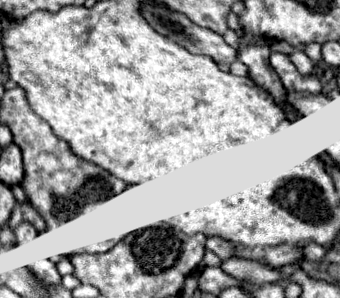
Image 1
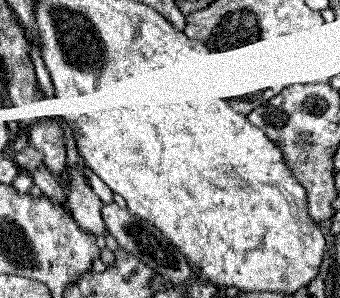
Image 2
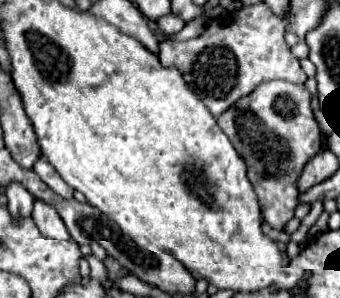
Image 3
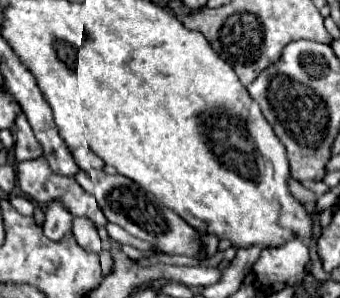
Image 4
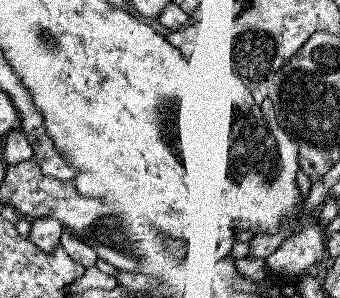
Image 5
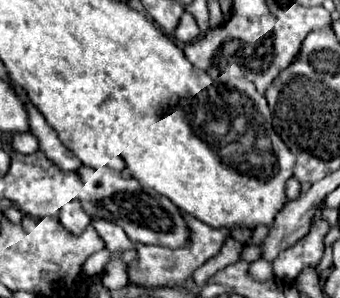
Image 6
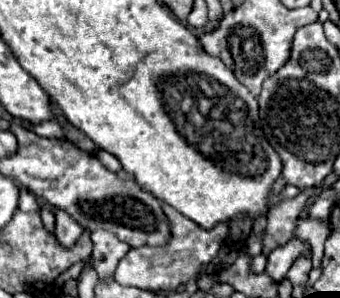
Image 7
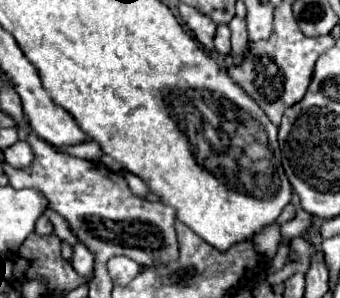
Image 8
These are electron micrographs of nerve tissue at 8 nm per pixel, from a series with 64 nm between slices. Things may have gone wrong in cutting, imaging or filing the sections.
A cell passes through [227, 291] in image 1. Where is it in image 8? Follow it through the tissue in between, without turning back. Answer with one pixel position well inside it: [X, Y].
[205, 30]

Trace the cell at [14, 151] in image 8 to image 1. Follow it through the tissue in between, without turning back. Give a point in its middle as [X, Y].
[334, 54]

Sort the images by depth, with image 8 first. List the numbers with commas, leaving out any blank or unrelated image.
8, 7, 6, 5, 4, 3, 2, 1

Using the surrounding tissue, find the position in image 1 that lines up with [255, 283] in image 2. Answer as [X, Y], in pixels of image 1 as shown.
[69, 19]

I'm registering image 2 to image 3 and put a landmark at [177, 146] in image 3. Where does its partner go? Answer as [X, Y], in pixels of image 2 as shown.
[210, 144]

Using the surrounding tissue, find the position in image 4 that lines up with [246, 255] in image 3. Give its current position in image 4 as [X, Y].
[283, 219]

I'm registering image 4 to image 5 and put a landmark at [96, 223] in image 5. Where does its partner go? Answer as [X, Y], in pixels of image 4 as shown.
[105, 192]

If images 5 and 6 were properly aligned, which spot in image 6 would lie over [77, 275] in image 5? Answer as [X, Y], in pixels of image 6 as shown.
[103, 248]

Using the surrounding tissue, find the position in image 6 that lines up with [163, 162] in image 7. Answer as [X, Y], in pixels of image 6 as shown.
[172, 159]

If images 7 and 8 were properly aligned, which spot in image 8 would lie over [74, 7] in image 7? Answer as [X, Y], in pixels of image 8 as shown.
[96, 27]

